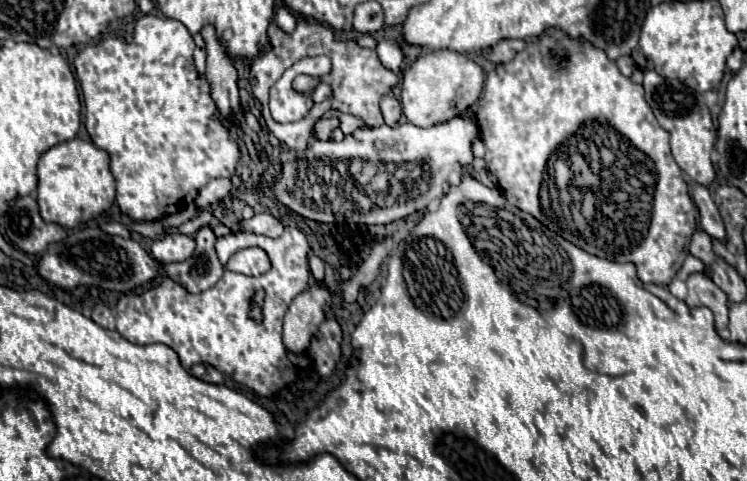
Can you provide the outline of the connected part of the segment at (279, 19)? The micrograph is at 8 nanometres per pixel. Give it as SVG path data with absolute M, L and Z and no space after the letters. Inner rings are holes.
M277 6L277 13L278 15L275 15L274 20L276 21L276 24L280 29L282 29L286 33L291 33L297 24L297 19L295 18L295 15L290 12L290 15L285 15L285 6L279 7Z

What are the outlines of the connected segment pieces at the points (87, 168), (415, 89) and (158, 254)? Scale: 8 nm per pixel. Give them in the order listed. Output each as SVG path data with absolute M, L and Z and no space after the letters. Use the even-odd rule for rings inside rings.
M74 138L68 142L62 142L50 150L46 150L40 160L38 160L38 208L40 208L40 216L44 218L44 222L54 222L62 228L78 228L80 224L86 224L88 220L100 216L102 212L106 212L112 202L116 198L116 182L114 176L110 172L110 160L108 154L102 152L100 148L96 148L92 142Z
M424 52L404 72L402 78L402 112L408 122L416 126L430 126L446 122L466 108L470 108L484 84L484 70L468 56L454 52Z
M170 232L164 238L154 240L150 252L158 262L168 264L168 262L182 262L182 260L190 258L194 248L196 248L194 238L180 234L180 232Z

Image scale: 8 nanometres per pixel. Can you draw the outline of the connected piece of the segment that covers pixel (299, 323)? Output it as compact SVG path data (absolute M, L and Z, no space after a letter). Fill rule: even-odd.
M324 284L312 286L298 294L284 316L284 346L294 352L306 352L312 336L322 324L326 310L330 308L330 294Z

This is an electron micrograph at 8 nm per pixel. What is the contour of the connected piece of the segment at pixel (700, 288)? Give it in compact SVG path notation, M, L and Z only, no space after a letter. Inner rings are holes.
M692 274L688 284L688 296L686 304L690 308L706 306L714 312L714 326L716 330L724 330L728 326L728 298L726 294L704 274Z

